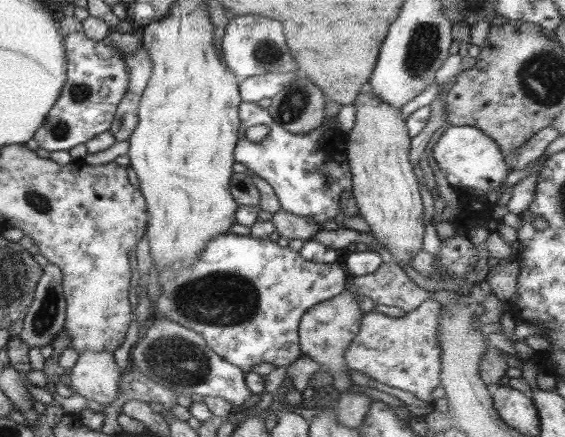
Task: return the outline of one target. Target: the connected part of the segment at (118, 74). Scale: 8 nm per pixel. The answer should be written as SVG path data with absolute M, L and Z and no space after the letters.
M74 16L60 18L58 28L63 36L66 82L44 123L33 135L37 145L48 152L68 151L76 144L84 144L94 136L109 131L116 105L128 88L127 67L114 42L105 46L102 40L86 38L81 22Z

